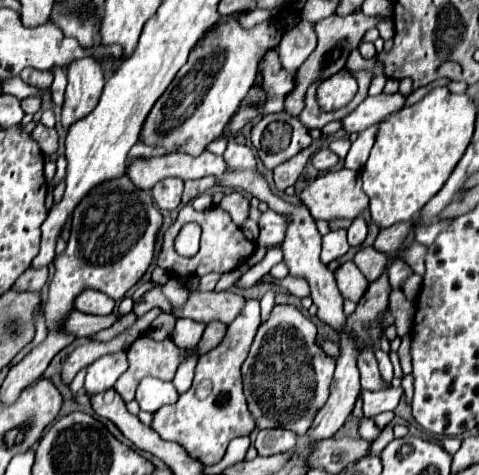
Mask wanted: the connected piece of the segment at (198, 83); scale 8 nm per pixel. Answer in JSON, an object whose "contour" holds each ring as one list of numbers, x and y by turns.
{"contour":[[228,19,220,23,212,35,204,39,204,43,196,49,190,51,188,63,178,71,170,87,164,91,164,95,154,103,152,111,148,113,142,131,140,131,140,141,150,145,150,147,164,147,168,153,186,153,192,157,198,157,208,143,218,139,224,131,224,127,230,121,230,115,236,113,240,107,242,99,248,95,254,79,256,79,256,65,258,59,268,51,274,49,280,43,280,29,274,23,260,23,252,29,240,27,236,19]]}

